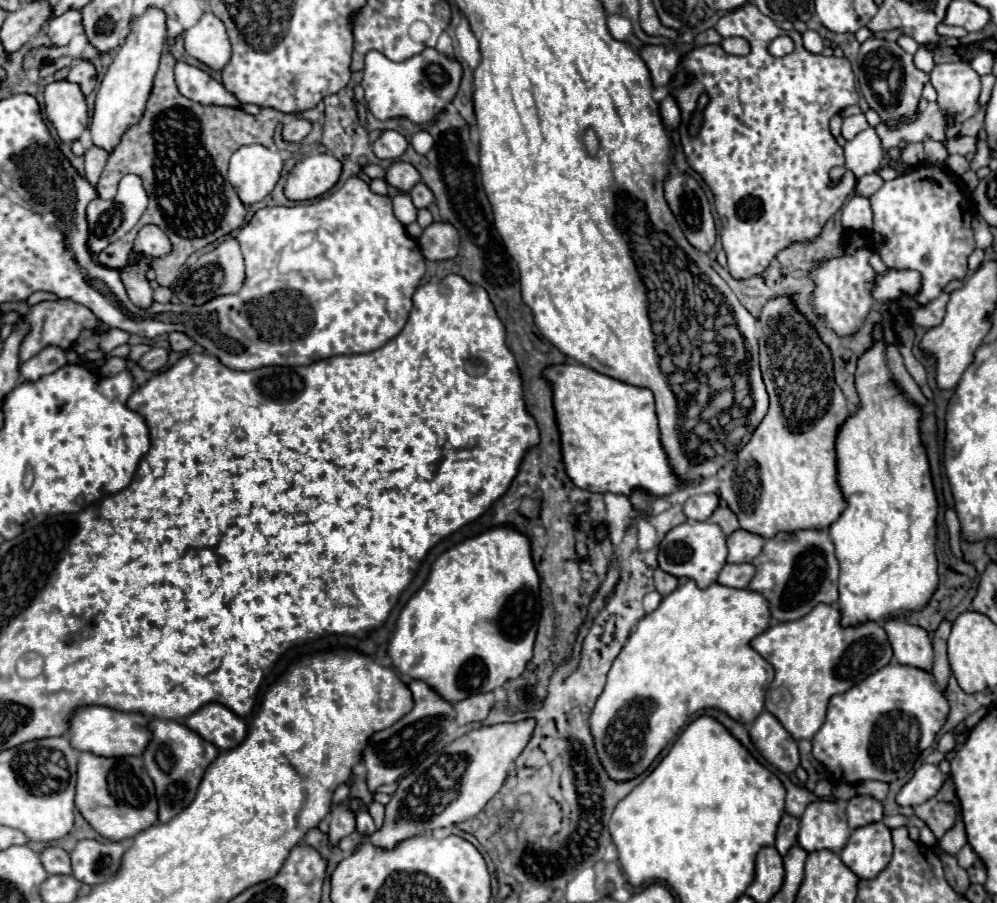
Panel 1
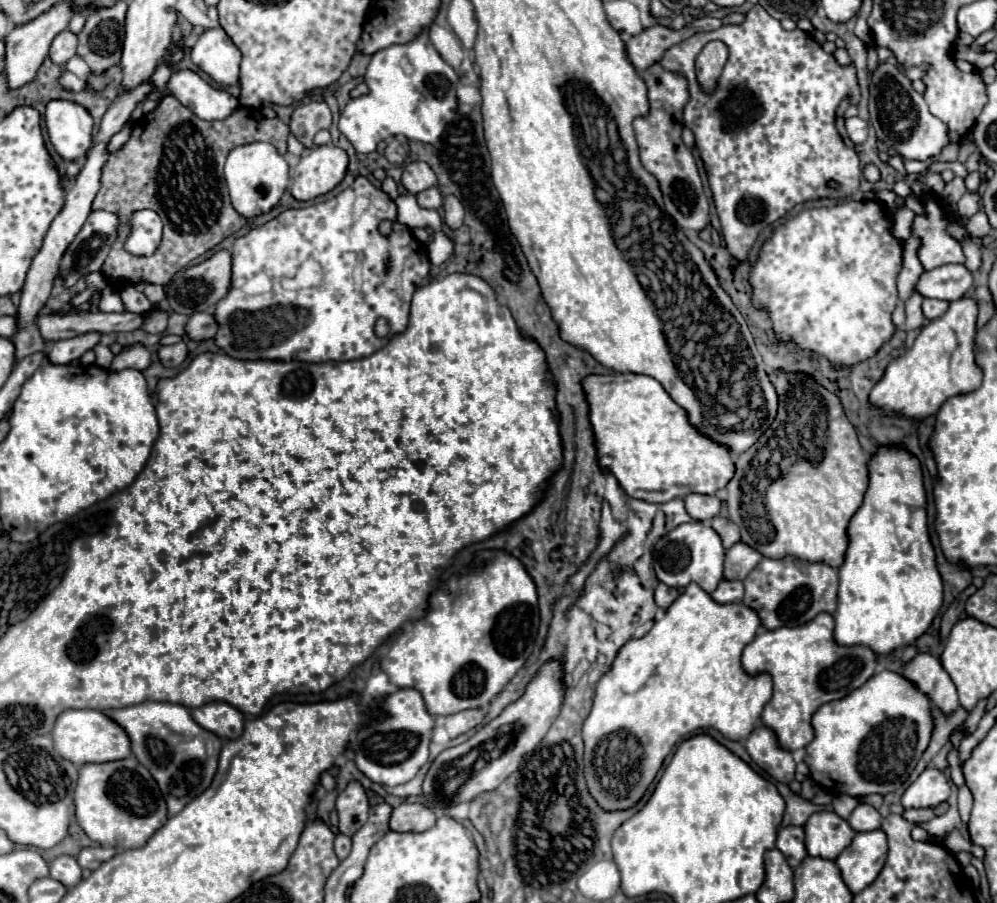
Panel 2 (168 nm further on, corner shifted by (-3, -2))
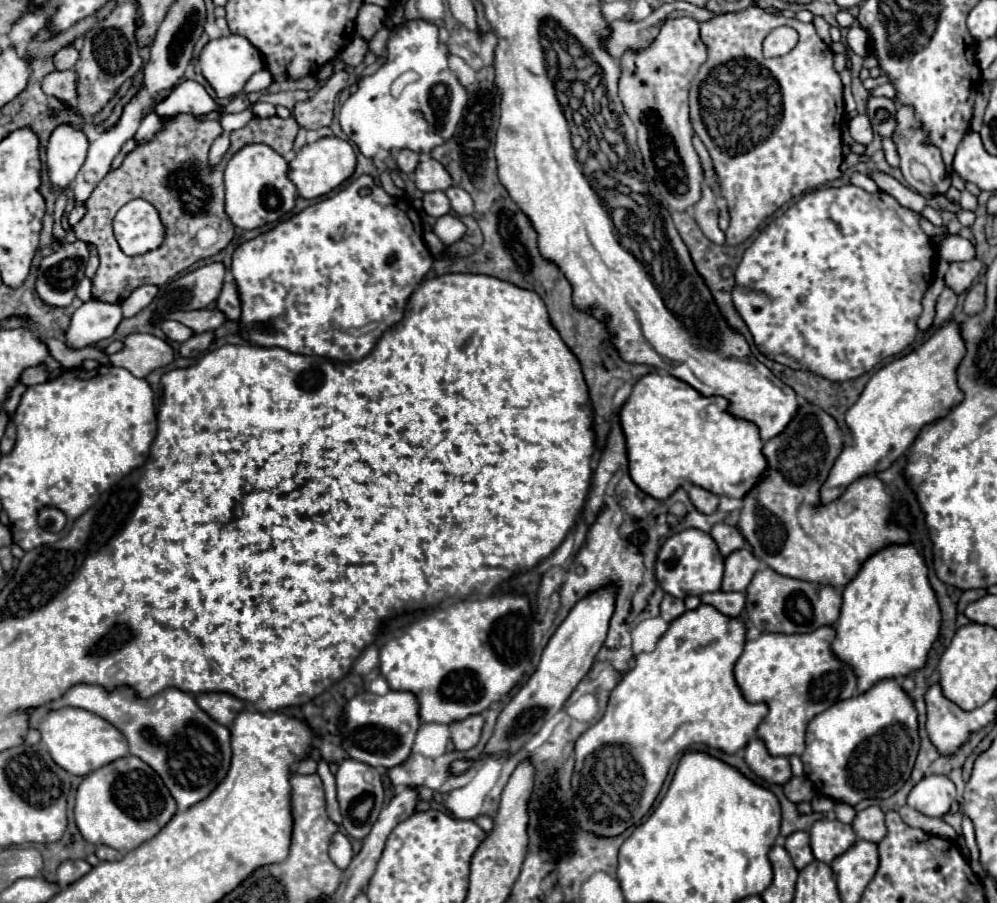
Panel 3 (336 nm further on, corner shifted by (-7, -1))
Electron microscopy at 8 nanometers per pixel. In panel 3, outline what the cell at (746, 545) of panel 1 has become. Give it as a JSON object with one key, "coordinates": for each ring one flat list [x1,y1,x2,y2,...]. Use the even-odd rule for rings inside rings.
{"coordinates":[[749,549,733,551,725,559,725,577,723,577,721,589,723,591,745,591,757,569,759,569,759,559]]}

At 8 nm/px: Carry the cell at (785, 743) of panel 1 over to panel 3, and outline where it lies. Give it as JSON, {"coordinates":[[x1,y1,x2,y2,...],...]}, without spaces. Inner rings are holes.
{"coordinates":[[759,737,751,739,749,745,745,747,745,761,749,763,749,767,759,777,763,777,769,783,783,785,783,783,787,783,793,777,791,767,789,767,789,759,787,757,769,755,765,743]]}

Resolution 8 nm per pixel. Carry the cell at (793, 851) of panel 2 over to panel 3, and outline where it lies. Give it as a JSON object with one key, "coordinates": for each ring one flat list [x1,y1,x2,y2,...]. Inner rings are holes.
{"coordinates":[[795,831,789,837,785,837,785,849,791,855,793,865,797,869,803,869,807,863,811,863,815,859,811,845,809,845,809,833,807,831]]}

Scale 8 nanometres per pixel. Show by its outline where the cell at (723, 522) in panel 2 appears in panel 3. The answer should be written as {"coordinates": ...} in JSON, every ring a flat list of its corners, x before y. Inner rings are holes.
{"coordinates":[[717,523,711,529,711,537,715,539,723,557,727,557,729,553,733,553,733,551,737,551,745,545,745,539,743,539,741,531,733,525,727,525,727,523]]}

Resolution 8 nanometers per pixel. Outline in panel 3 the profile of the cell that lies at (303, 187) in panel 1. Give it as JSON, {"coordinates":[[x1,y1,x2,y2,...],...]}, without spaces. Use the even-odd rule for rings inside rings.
{"coordinates":[[337,137,317,139,313,145,305,145,299,155,289,163,289,179,295,183,297,193,303,199,315,199,339,187,355,171,355,151,353,147]]}

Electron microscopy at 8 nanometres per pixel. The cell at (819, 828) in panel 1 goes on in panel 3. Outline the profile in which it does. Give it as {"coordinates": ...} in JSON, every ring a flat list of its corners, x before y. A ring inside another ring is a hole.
{"coordinates":[[819,819,811,827,811,849,815,859,823,863,831,863,835,857,845,853,857,835,851,825,841,823,839,819]]}

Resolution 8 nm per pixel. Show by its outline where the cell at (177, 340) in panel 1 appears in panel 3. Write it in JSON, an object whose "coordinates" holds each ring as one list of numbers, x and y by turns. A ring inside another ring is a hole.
{"coordinates":[[227,281,223,285,223,291,217,299,217,311,223,311,223,315,227,315,227,321,239,321,241,315,241,303,239,303,239,293,233,281]]}

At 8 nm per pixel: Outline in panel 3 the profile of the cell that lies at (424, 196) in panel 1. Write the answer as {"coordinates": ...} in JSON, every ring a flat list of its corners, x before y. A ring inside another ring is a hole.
{"coordinates":[[431,191,431,193,425,193,423,195,423,211,431,217,441,217,441,215,447,215,451,211,451,205,449,205,449,199,443,191]]}

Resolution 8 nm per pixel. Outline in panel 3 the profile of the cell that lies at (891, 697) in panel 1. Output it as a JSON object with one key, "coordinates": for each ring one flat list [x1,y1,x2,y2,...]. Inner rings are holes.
{"coordinates":[[883,679,883,683,875,683,871,691,845,699,843,703,835,703,835,707,815,715,807,727,807,749,801,755,801,761,805,765,805,775,821,795,857,805,861,799,887,799,897,793,909,779,917,753,919,723,915,703,895,679]]}

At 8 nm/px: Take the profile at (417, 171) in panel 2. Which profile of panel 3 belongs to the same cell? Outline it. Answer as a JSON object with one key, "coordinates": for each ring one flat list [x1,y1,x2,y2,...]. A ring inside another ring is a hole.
{"coordinates":[[423,157,415,169,415,187,423,193,427,191,445,191,451,187,451,175,443,165,431,157]]}

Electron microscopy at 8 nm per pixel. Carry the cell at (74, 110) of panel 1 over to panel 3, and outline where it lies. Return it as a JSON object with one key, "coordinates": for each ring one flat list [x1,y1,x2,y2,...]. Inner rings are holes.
{"coordinates":[[61,123,49,137,47,145,47,165,49,179,55,191,67,189,87,157,89,141,81,129,71,127,71,123]]}

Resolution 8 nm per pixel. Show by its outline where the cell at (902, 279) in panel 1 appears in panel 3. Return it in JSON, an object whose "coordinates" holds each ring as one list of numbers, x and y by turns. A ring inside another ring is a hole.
{"coordinates":[[977,259,965,261,965,263,951,263,949,271,945,273,945,285,955,291,955,295,965,293,977,279,981,267]]}

